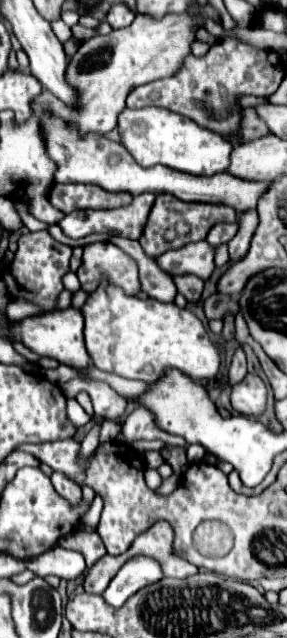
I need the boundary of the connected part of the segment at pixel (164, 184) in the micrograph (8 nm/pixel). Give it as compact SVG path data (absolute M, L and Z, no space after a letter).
M50 116L42 118L46 146L52 160L58 164L56 182L78 182L78 184L96 184L110 192L130 192L130 194L160 194L168 192L180 200L188 202L214 202L214 204L228 204L238 212L256 208L258 196L268 188L268 182L242 182L240 178L232 178L228 172L220 172L214 176L194 176L194 174L180 174L178 170L168 170L166 166L152 166L142 168L136 160L130 158L128 150L120 146L120 142L112 142L104 136L86 136L80 138L78 132Z

